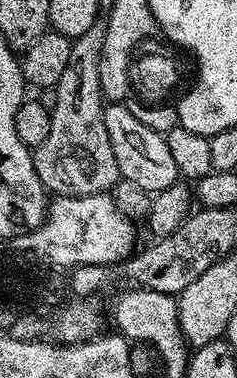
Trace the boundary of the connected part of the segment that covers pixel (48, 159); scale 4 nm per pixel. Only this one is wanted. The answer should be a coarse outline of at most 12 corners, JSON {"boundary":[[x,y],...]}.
{"boundary":[[106,22],[72,40],[50,133],[32,151],[53,196],[121,182],[104,120]]}

